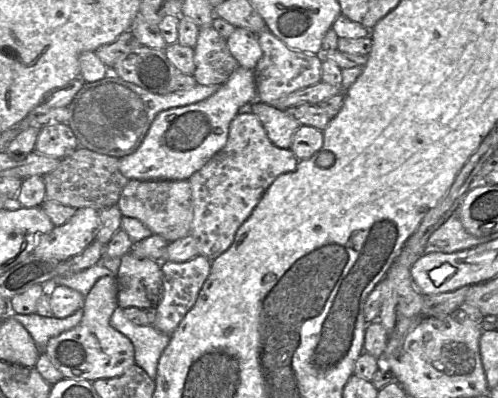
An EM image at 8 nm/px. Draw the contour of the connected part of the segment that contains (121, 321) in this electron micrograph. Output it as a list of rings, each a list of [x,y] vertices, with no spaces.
[[[121,307],[115,309],[110,323],[132,341],[135,364],[155,380],[159,359],[168,346],[171,335],[159,331],[154,325],[138,326],[132,323]]]

